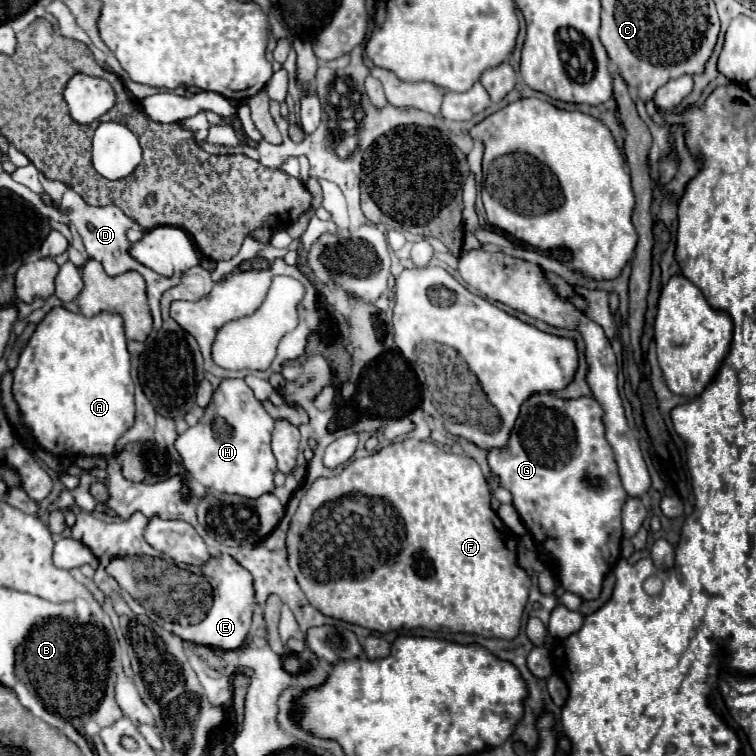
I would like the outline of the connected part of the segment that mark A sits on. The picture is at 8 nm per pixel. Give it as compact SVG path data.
M64 307L52 309L36 327L34 335L30 337L26 349L20 355L20 365L12 371L14 375L14 397L20 405L20 413L24 423L32 429L32 435L36 437L38 445L54 455L100 455L106 457L114 451L114 445L118 437L134 423L134 383L130 377L130 353L126 349L126 335L122 327L122 317L118 313L98 313L94 317L84 317L82 313L72 313Z

